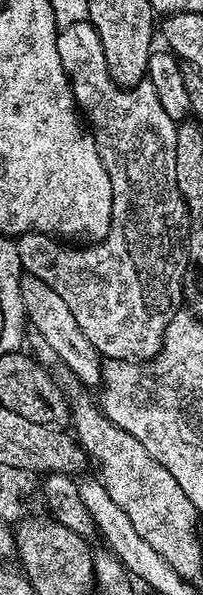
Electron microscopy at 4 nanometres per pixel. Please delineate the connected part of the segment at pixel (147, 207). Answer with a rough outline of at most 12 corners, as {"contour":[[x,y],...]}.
{"contour":[[87,20],[57,54],[111,173],[106,240],[18,237],[107,360],[183,304],[177,121],[121,88]]}

